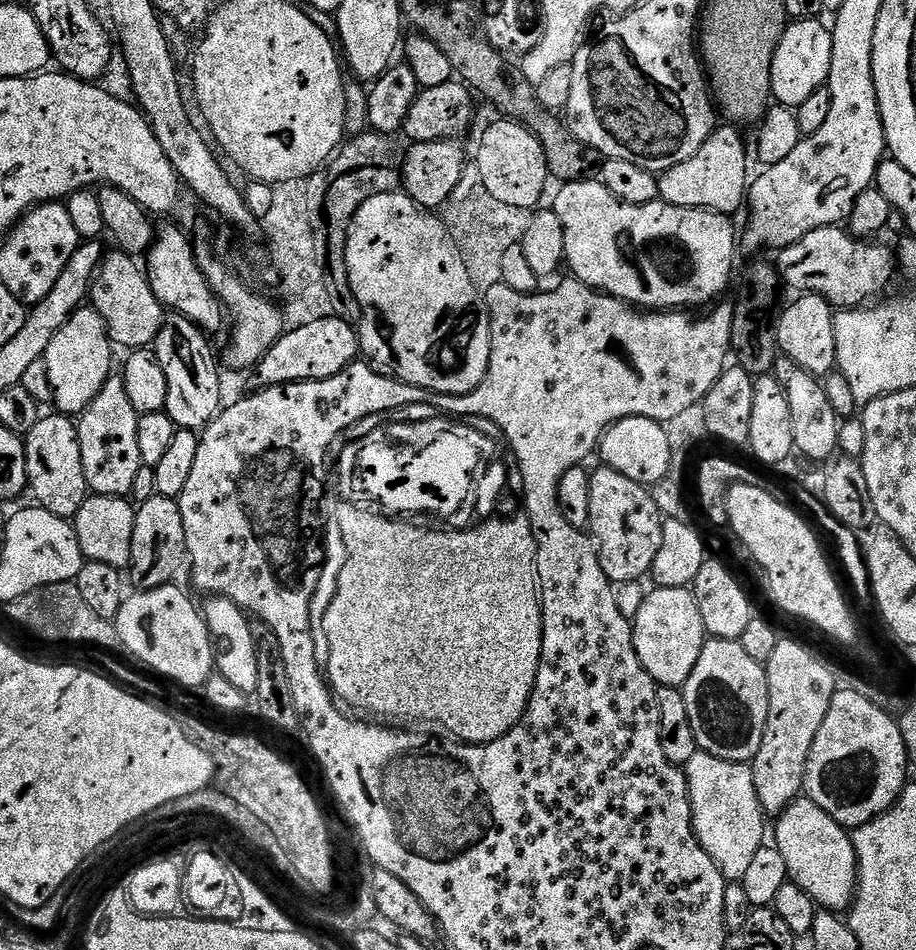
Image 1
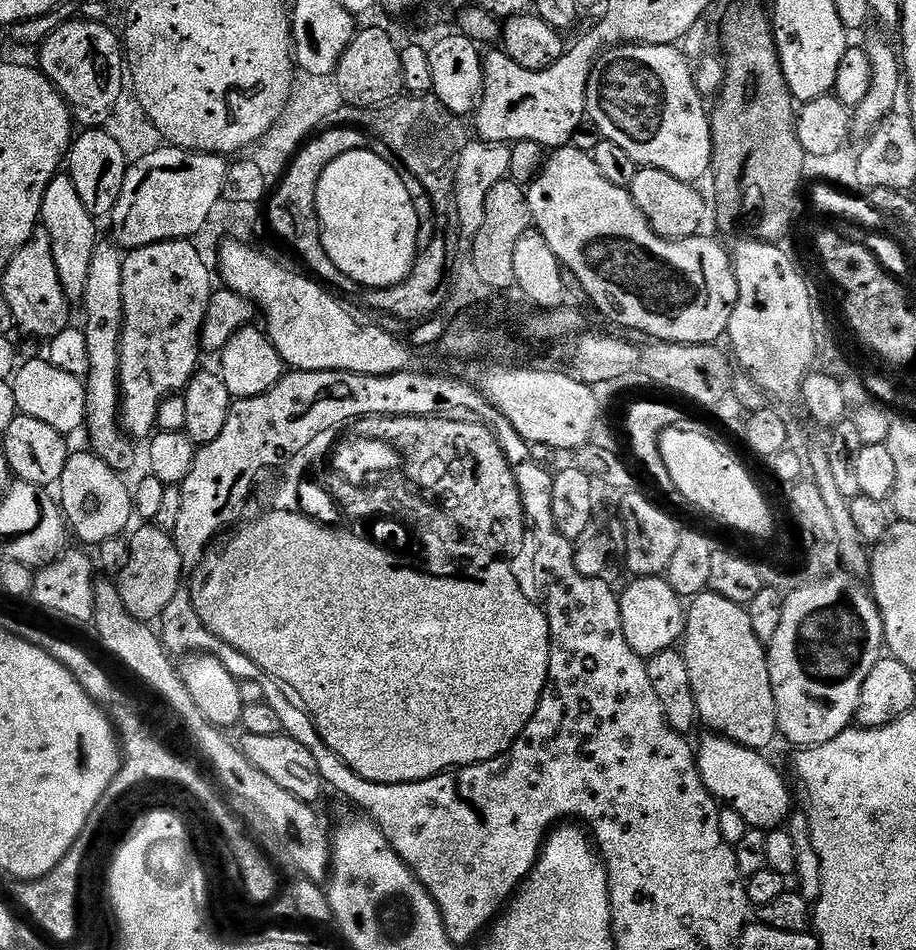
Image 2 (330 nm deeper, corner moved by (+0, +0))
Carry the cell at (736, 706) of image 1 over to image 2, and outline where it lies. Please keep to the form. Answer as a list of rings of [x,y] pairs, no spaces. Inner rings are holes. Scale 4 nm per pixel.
[[[709,591],[699,592],[697,596],[691,597],[686,608],[682,651],[686,658],[686,670],[690,670],[690,686],[694,690],[699,723],[735,744],[768,750],[772,739],[777,739],[778,736],[776,703],[770,682],[766,645],[760,641],[758,634],[754,634],[747,607],[738,602],[730,602],[730,598],[722,598],[722,594]]]

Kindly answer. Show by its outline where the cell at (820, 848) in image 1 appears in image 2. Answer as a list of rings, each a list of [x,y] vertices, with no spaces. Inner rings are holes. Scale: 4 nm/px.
[[[708,734],[708,737],[698,744],[698,755],[696,765],[700,767],[700,777],[711,796],[715,796],[721,805],[729,804],[731,811],[737,812],[739,816],[748,823],[749,829],[776,830],[787,821],[793,811],[792,792],[784,781],[784,776],[767,760],[763,751],[747,748],[741,744],[735,744],[725,736],[719,734]]]

